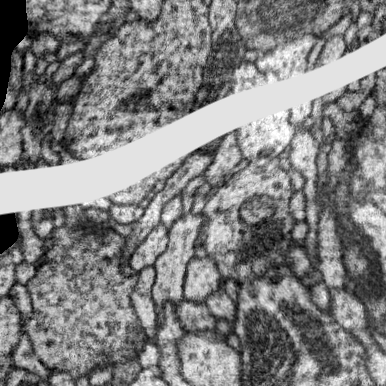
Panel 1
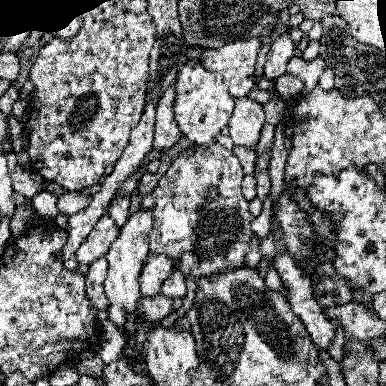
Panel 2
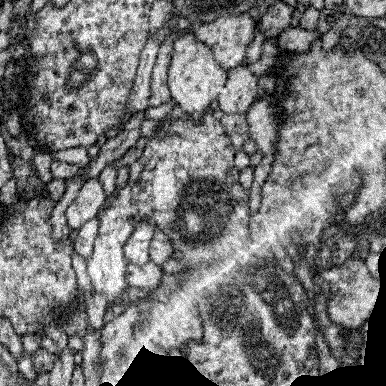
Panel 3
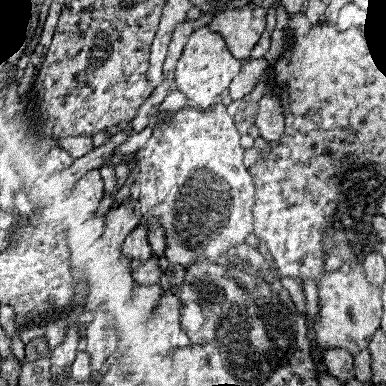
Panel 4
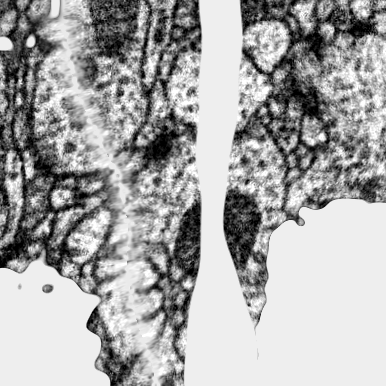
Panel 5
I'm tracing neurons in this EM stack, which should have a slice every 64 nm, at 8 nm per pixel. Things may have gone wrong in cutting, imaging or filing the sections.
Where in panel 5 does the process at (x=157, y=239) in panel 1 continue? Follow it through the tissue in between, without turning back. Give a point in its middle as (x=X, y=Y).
(x=84, y=242)

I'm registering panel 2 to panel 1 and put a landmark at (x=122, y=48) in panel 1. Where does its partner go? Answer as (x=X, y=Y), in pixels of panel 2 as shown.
(x=53, y=67)

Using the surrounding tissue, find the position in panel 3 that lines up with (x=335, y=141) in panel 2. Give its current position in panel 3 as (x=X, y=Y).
(x=341, y=116)

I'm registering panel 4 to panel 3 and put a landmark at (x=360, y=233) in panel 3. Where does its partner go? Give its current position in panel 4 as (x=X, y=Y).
(x=355, y=233)

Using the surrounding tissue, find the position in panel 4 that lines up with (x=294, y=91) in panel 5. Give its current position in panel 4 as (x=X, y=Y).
(x=259, y=74)

